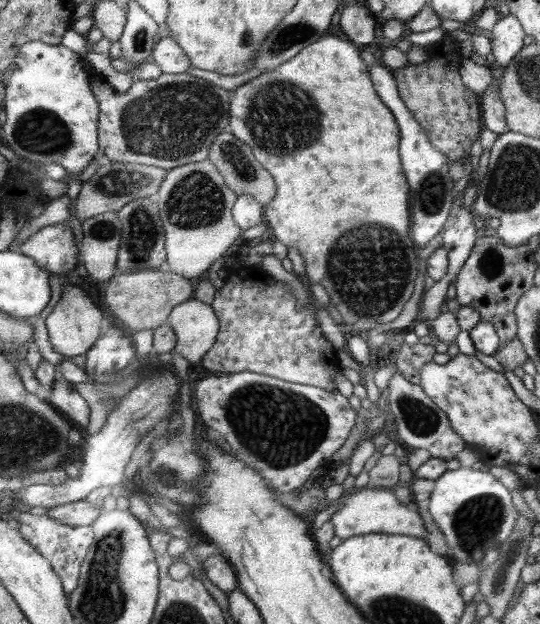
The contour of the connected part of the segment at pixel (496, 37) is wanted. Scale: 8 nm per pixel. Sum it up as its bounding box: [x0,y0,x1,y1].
[491,16,524,70]

